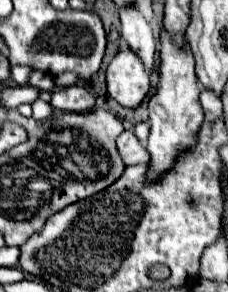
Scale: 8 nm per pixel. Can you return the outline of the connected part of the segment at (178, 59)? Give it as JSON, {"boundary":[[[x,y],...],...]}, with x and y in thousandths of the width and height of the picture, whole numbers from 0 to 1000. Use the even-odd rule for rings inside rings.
{"boundary":[[[706,92],[706,223],[697,223],[697,284],[689,312],[671,318],[649,353],[654,414],[662,425],[645,517],[662,524],[662,586],[645,613],[697,606],[759,565],[759,545],[785,510],[829,510],[855,490],[855,455],[890,421],[890,373],[873,360],[873,298],[855,257],[855,202],[838,161],[759,154],[750,113]]]}

